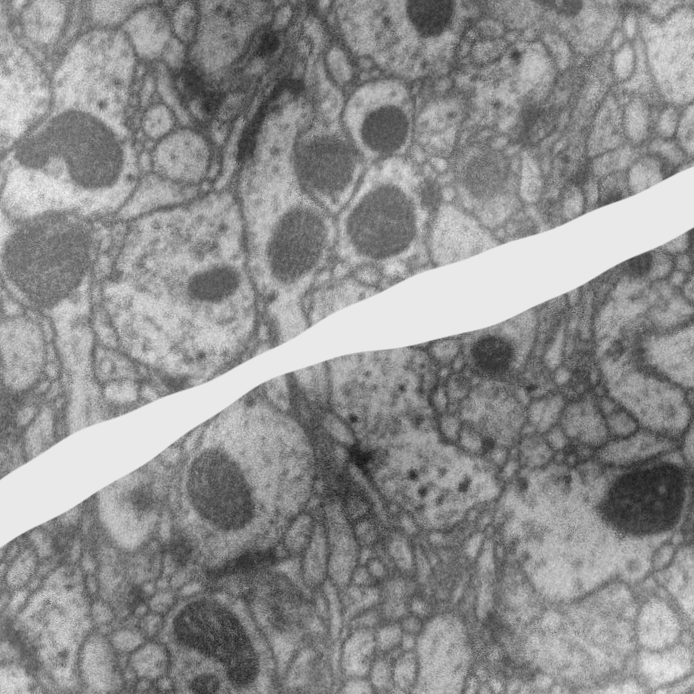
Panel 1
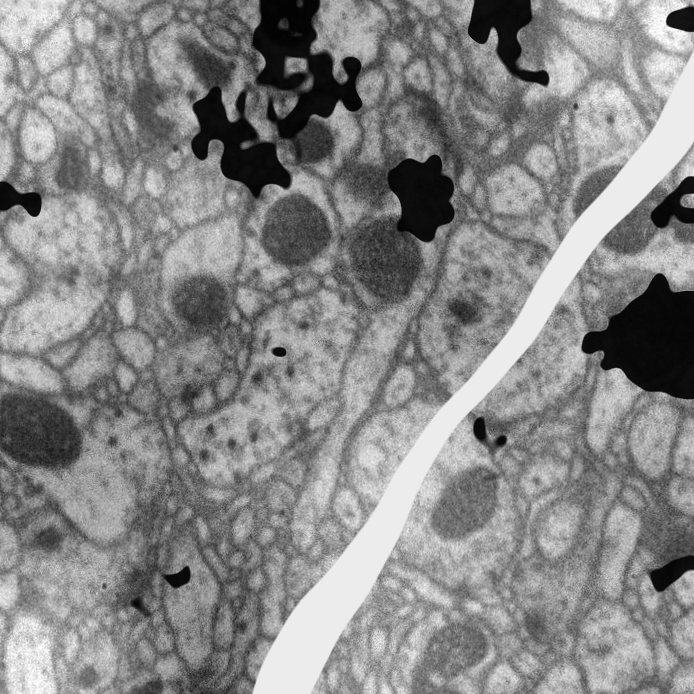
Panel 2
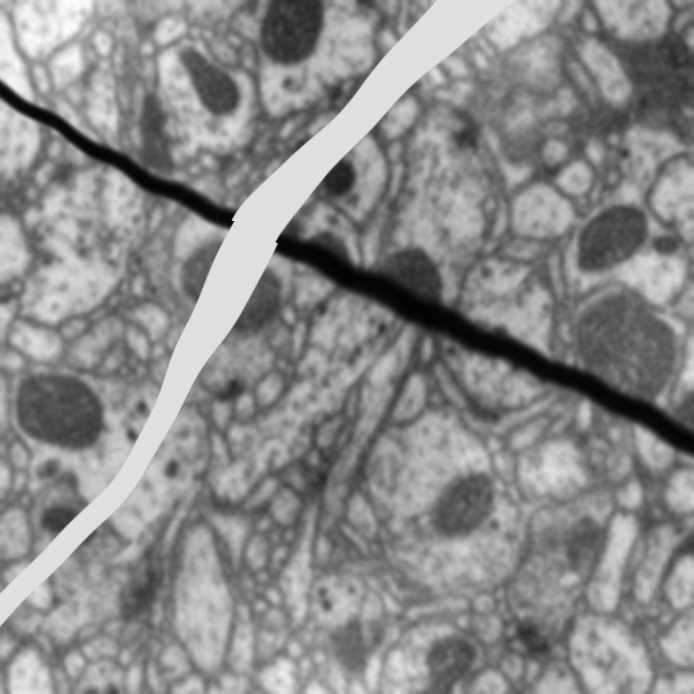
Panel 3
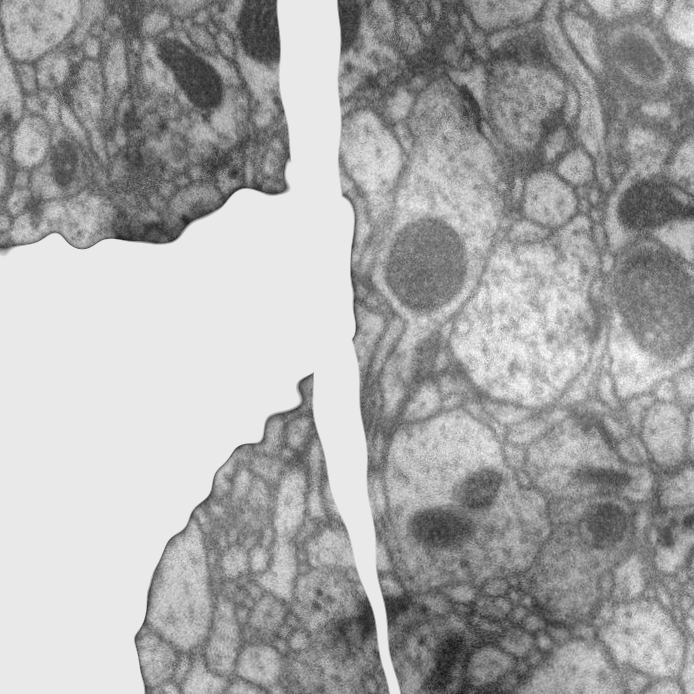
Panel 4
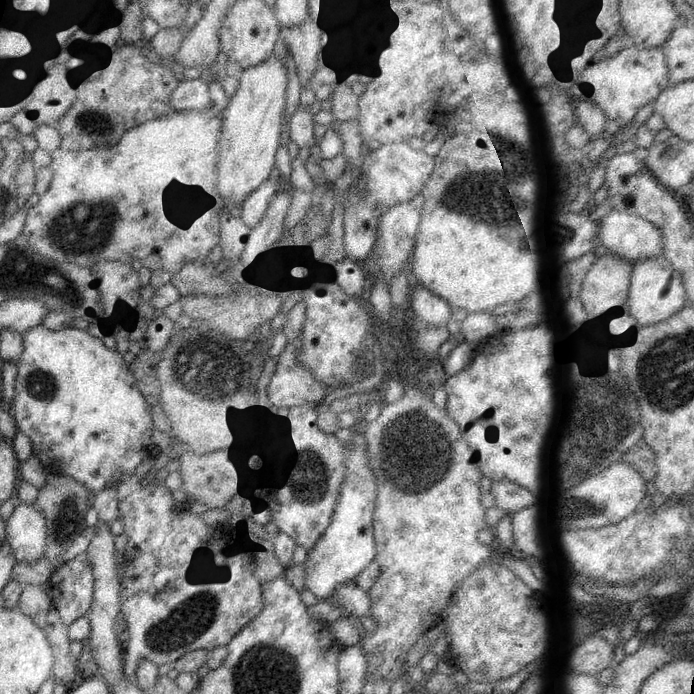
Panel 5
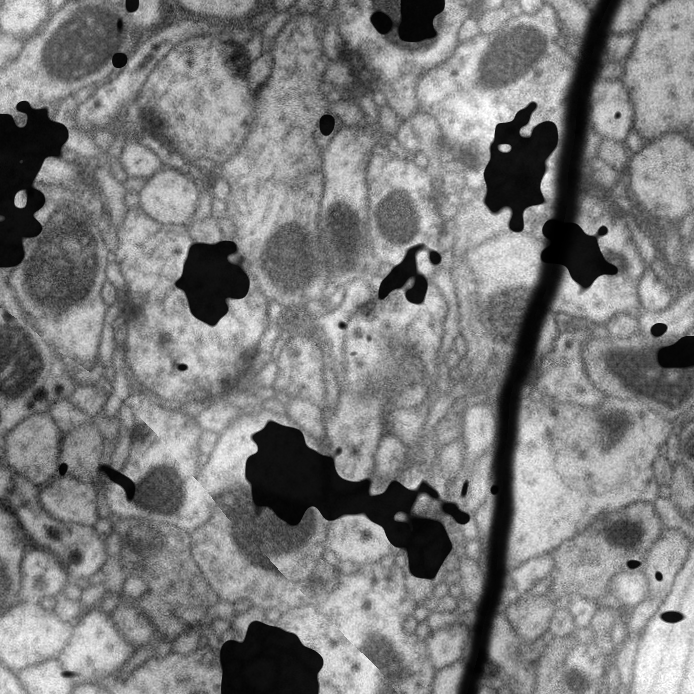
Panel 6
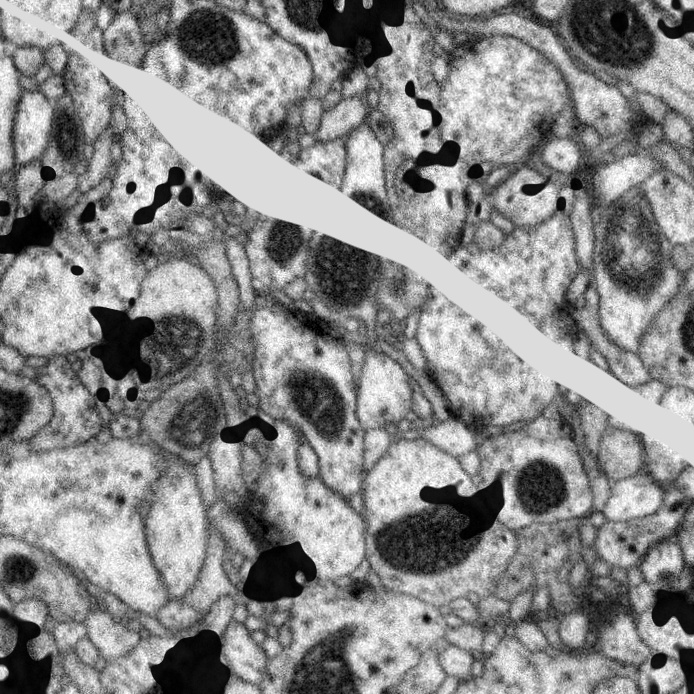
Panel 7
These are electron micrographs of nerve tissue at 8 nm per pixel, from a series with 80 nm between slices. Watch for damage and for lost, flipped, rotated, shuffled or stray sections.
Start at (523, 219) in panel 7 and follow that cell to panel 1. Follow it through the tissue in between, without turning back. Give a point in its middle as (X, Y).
(185, 156)

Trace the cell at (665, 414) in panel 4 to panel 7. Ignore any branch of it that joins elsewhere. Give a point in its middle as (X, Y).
(619, 457)

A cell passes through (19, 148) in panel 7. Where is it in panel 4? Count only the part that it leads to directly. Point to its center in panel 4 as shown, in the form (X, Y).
(31, 137)

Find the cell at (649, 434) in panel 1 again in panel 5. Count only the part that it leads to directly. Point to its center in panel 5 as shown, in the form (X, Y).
(21, 315)

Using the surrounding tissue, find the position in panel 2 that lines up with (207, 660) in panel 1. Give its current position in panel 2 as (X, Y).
(452, 678)

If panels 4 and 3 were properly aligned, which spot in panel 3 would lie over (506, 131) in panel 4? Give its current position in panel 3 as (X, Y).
(503, 147)

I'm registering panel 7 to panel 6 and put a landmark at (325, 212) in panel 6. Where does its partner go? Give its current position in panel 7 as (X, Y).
(380, 207)

